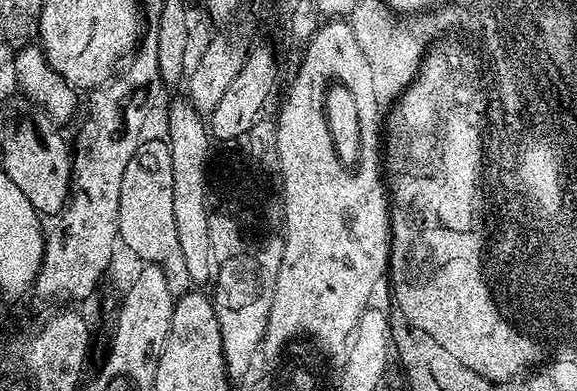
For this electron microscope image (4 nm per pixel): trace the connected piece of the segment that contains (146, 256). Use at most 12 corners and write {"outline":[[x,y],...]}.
{"outline":[[142,140],[121,179],[120,244],[174,284],[188,266],[173,161]]}

